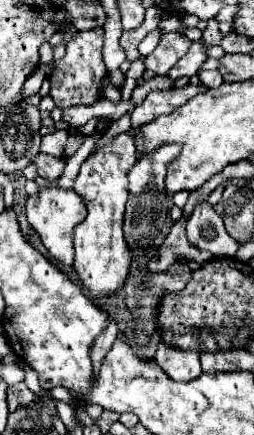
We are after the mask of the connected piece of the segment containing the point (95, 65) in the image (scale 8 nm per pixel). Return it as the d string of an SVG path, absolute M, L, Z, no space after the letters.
M96 27L90 31L80 31L74 35L70 43L66 43L66 55L54 65L50 73L50 97L56 107L66 109L72 105L92 105L100 99L102 79L108 75L106 65L102 61L102 45L104 45L104 29Z

